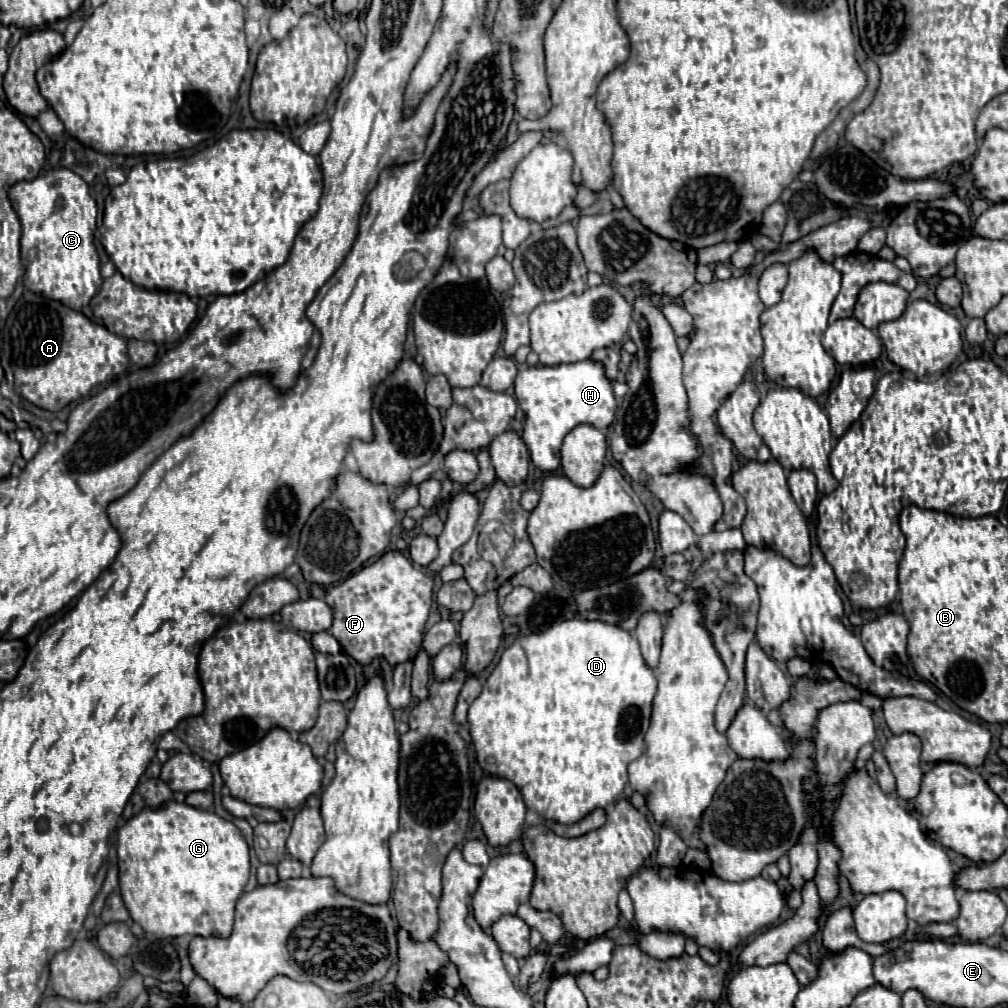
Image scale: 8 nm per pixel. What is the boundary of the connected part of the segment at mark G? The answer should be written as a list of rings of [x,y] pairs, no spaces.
[[[168,801],[156,809],[144,807],[118,829],[118,867],[124,905],[146,933],[158,937],[228,937],[232,933],[236,901],[250,877],[250,849],[232,821],[218,817],[214,811]]]

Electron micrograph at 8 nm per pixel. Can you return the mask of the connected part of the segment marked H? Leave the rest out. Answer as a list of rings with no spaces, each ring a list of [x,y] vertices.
[[[580,361],[568,365],[536,365],[524,371],[518,371],[516,381],[516,399],[526,415],[526,425],[522,431],[522,441],[530,451],[532,463],[546,473],[552,473],[560,467],[560,445],[562,439],[580,423],[606,429],[614,421],[616,399],[612,393],[612,381],[604,373],[604,365],[596,361]]]

